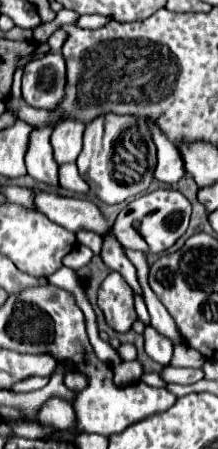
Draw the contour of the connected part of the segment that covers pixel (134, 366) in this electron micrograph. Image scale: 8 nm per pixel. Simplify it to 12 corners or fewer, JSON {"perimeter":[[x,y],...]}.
{"perimeter":[[138,360],[114,368],[116,384],[132,384],[142,376]]}

